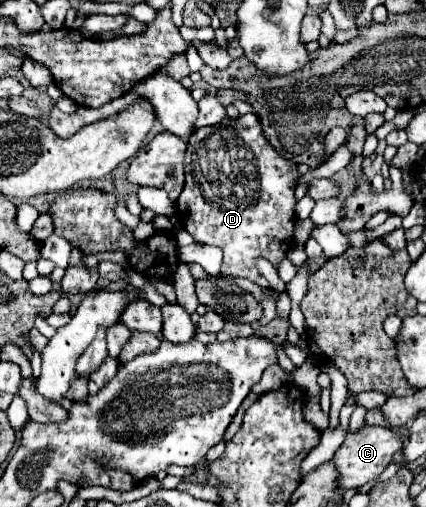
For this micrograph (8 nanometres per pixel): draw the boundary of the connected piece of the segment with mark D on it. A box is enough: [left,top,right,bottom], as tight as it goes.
[177,114,299,288]

